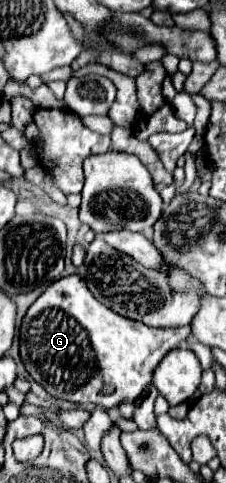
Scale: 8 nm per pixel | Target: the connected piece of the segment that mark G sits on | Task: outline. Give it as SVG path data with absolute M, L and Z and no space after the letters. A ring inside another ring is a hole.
M67 275L55 283L51 283L45 293L29 307L29 313L23 317L21 325L21 359L29 375L53 397L65 399L71 403L93 403L103 409L119 407L123 401L135 403L145 389L151 385L153 371L161 363L161 359L181 341L191 335L191 325L169 327L169 329L153 329L141 321L133 321L113 313L109 307L101 305L93 293L87 289L85 279L79 275ZM105 383L115 385L113 395L101 395L101 387Z

